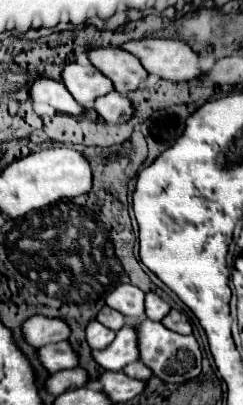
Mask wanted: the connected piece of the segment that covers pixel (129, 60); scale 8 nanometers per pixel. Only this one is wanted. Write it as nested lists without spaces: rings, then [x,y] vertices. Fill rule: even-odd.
[[[92,47],[88,49],[88,61],[106,75],[114,89],[122,95],[136,91],[140,87],[140,81],[148,75],[146,69],[132,57],[128,51],[120,47]]]

